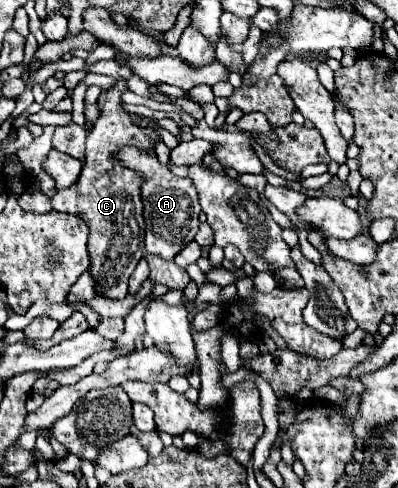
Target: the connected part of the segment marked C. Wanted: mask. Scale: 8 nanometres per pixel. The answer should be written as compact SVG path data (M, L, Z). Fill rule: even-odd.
M117 80L117 86L103 90L99 96L101 116L97 118L93 130L87 136L87 158L77 182L69 188L61 188L51 196L51 206L57 212L75 214L83 218L89 226L89 272L95 282L95 292L107 298L123 300L127 296L127 280L133 274L137 262L145 254L145 222L141 204L141 176L137 172L123 168L113 152L123 144L153 146L157 134L152 129L139 128L133 124L129 114L121 108L121 94L125 90L125 80Z

